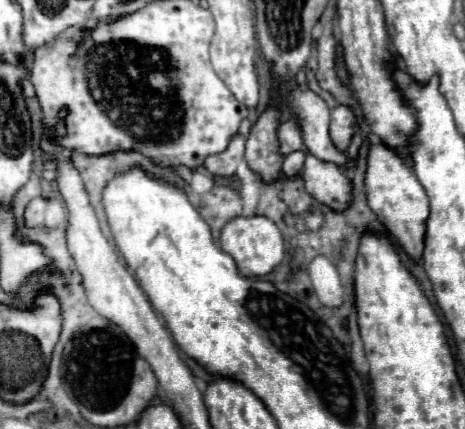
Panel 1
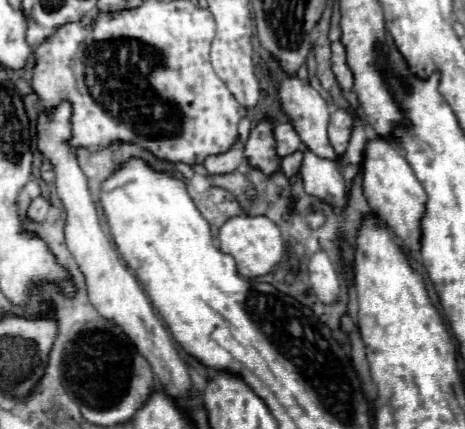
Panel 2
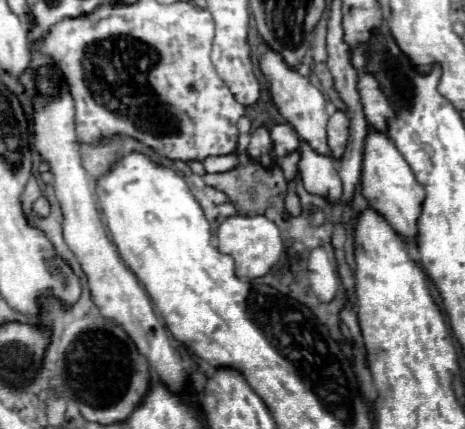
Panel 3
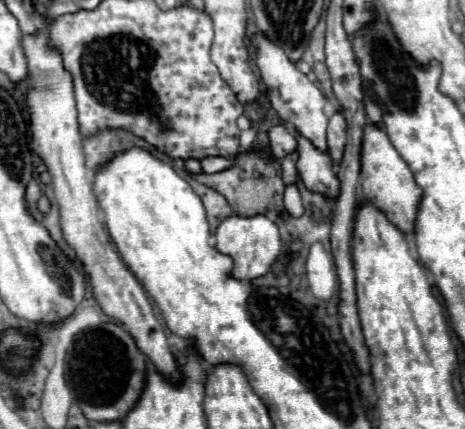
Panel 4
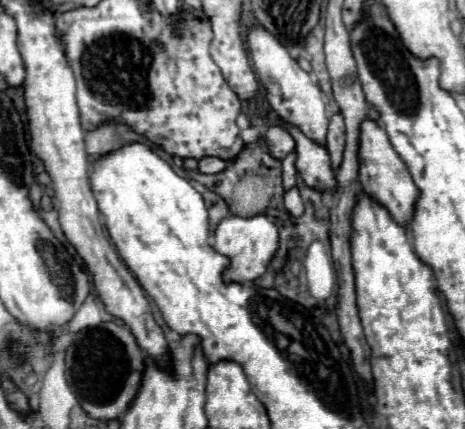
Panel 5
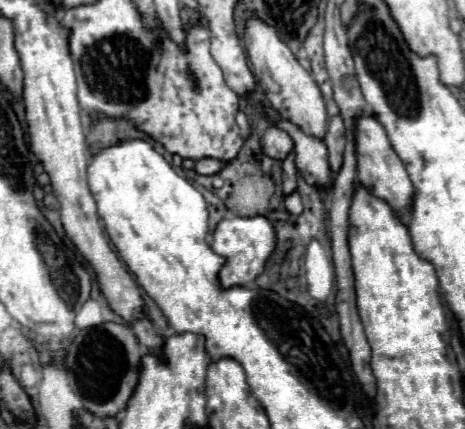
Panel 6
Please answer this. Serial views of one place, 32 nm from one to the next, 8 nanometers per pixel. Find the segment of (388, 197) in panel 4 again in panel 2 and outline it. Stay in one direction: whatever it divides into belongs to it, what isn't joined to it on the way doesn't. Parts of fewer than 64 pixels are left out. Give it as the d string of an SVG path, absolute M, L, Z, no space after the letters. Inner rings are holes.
M376 136L366 142L364 152L364 196L372 208L372 212L402 240L402 244L410 250L420 248L420 218L424 216L426 192L422 184L416 180L412 168L408 166L402 150L390 142L388 138Z

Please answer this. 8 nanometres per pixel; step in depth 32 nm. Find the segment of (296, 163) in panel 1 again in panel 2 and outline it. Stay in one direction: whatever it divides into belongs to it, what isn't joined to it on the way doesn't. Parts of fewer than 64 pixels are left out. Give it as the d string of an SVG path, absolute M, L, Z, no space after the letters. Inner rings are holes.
M300 150L290 154L290 156L286 156L286 158L282 158L280 160L280 168L282 168L284 176L286 178L294 178L298 174L298 170L300 170L300 162L302 162L302 152Z

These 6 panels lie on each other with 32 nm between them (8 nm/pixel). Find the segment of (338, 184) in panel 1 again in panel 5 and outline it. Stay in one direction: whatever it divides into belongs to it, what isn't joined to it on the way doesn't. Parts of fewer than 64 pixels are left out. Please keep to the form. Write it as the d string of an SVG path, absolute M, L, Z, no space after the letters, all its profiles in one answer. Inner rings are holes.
M282 124L296 142L296 168L304 182L310 188L316 188L320 192L330 192L336 188L334 170L330 166L328 150L322 144L316 144L314 140L308 140L296 126Z

